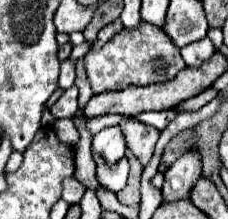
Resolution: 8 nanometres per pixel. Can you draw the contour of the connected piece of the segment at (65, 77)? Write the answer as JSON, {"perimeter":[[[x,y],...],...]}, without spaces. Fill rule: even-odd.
{"perimeter":[[[64,60],[62,62],[62,70],[60,70],[60,80],[58,80],[58,86],[60,88],[70,88],[74,84],[74,78],[76,78],[76,60]]]}

